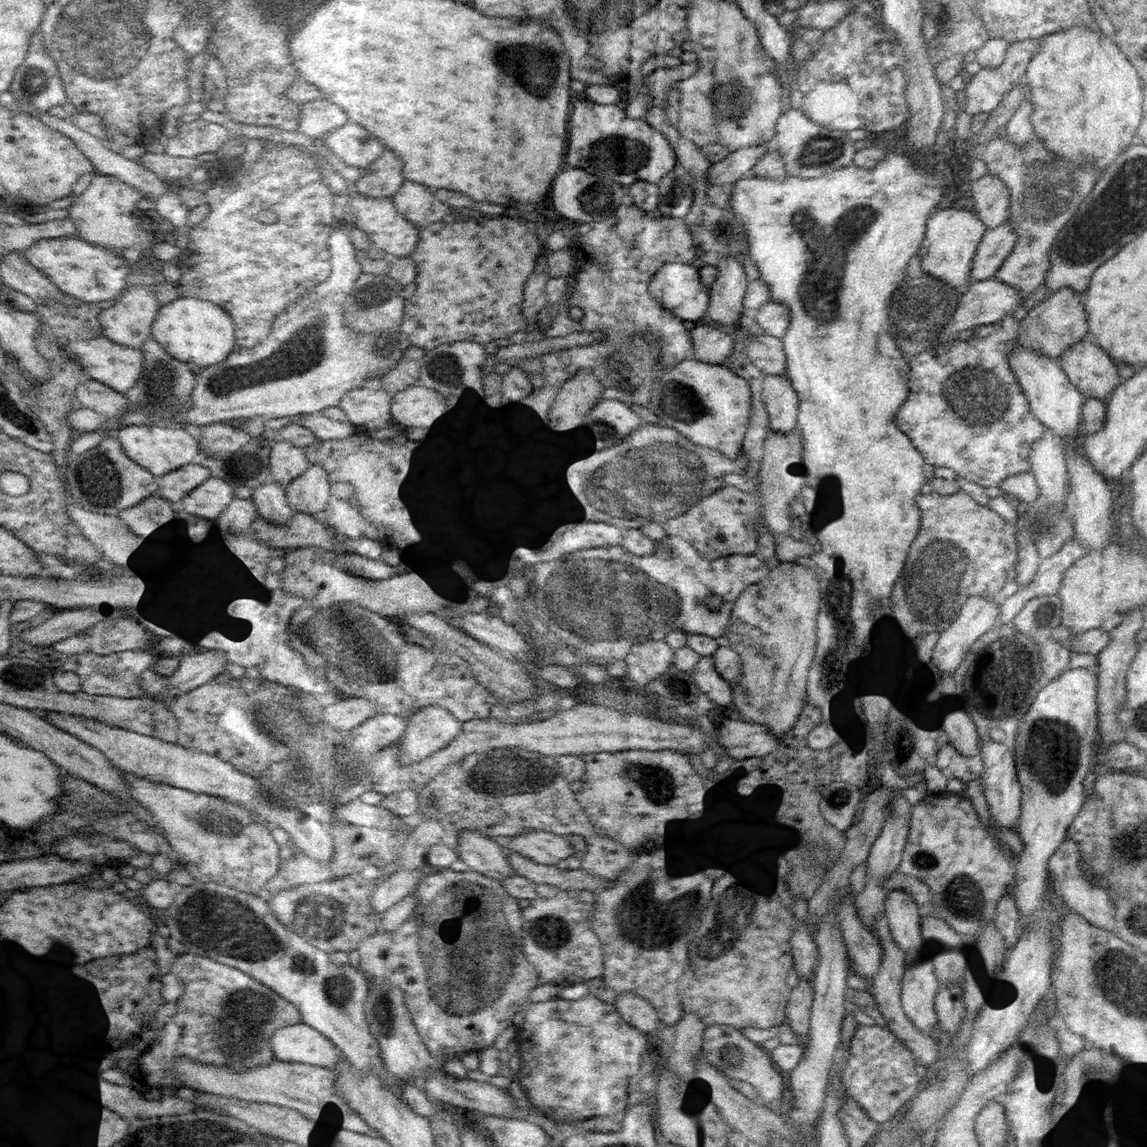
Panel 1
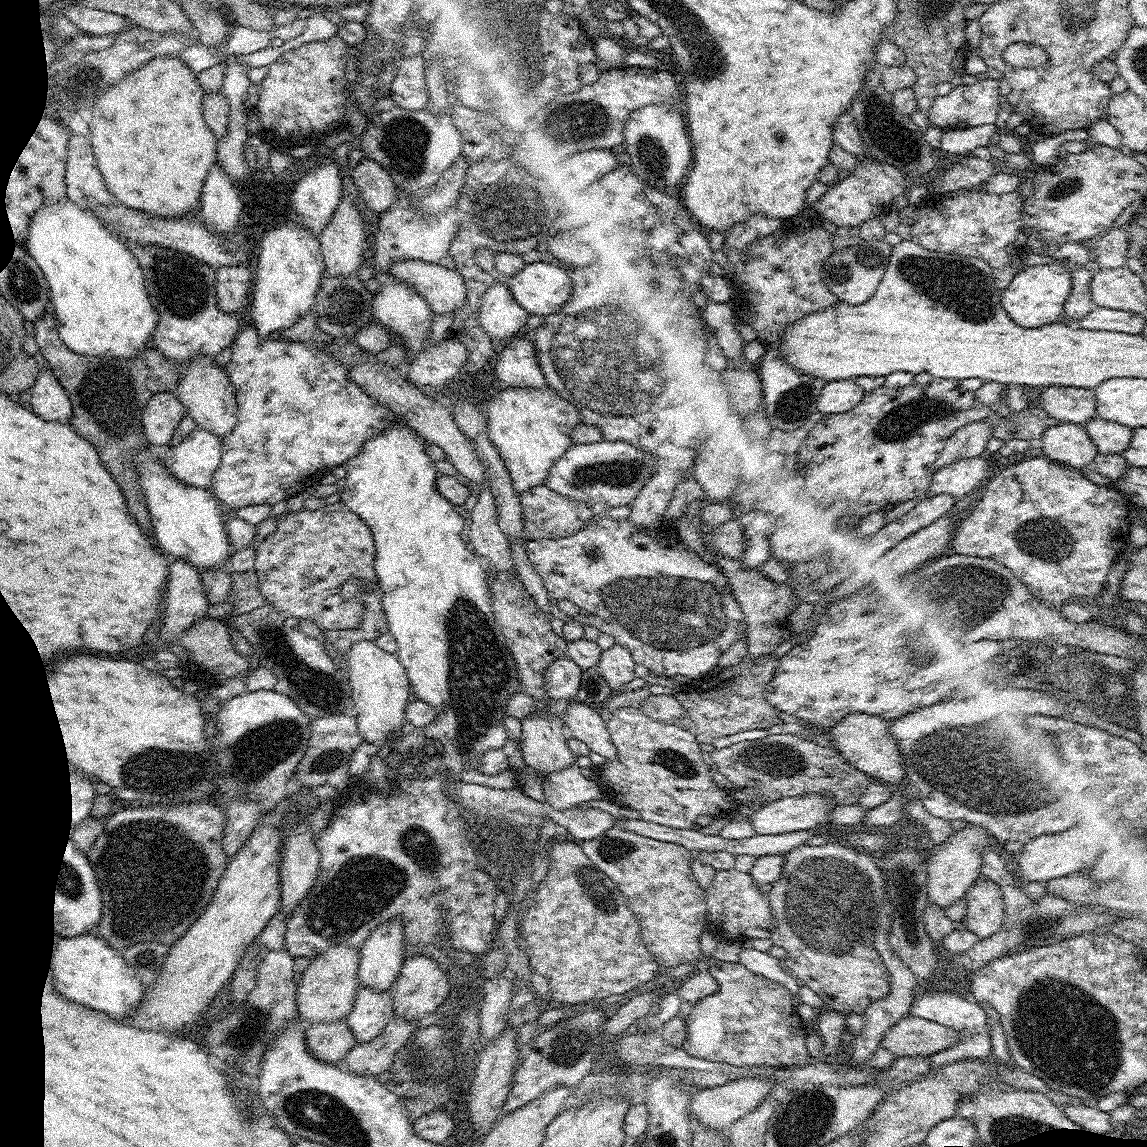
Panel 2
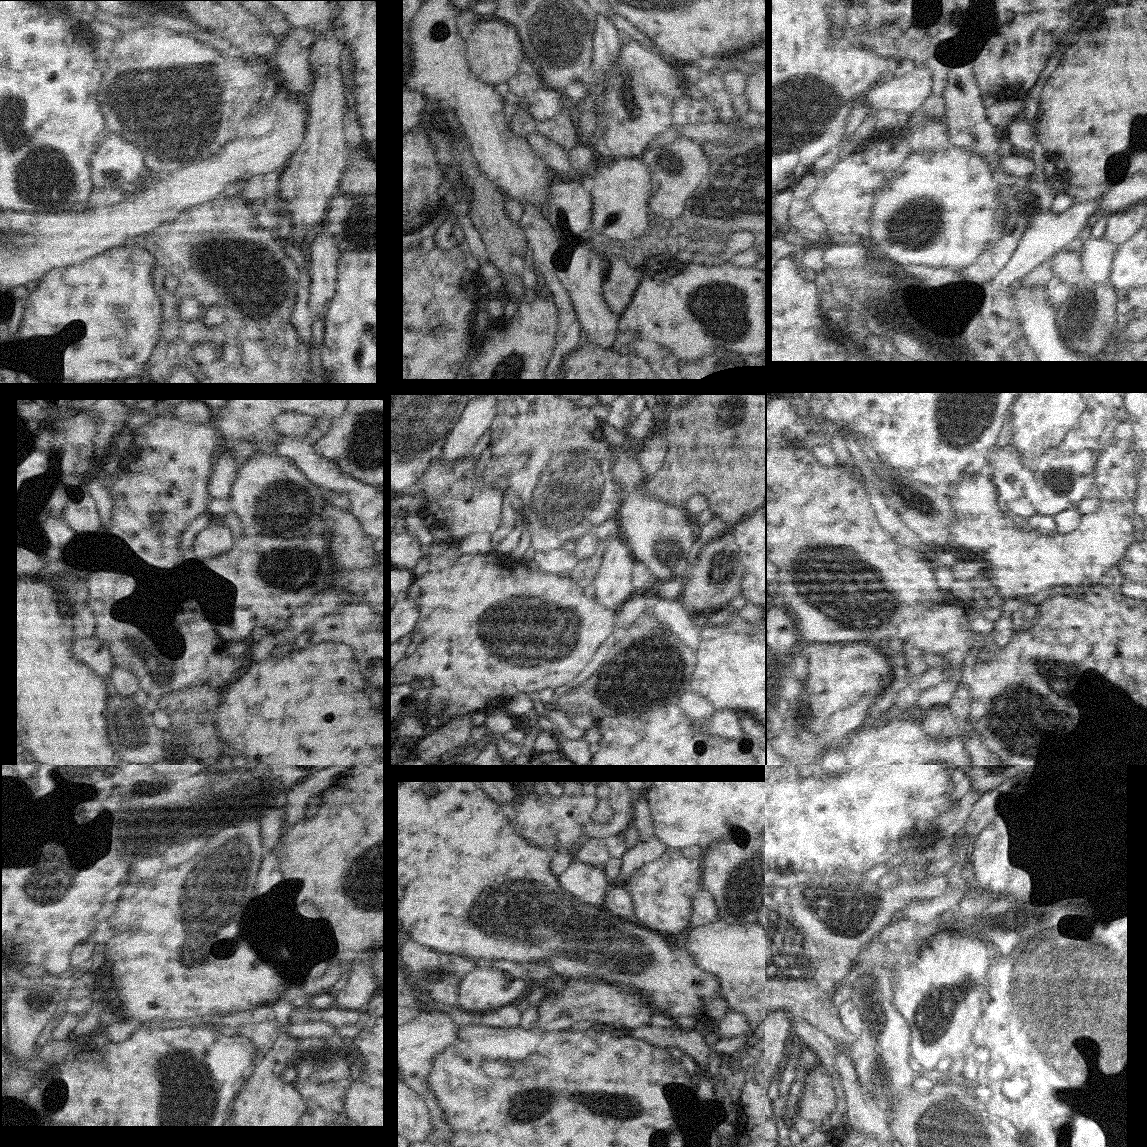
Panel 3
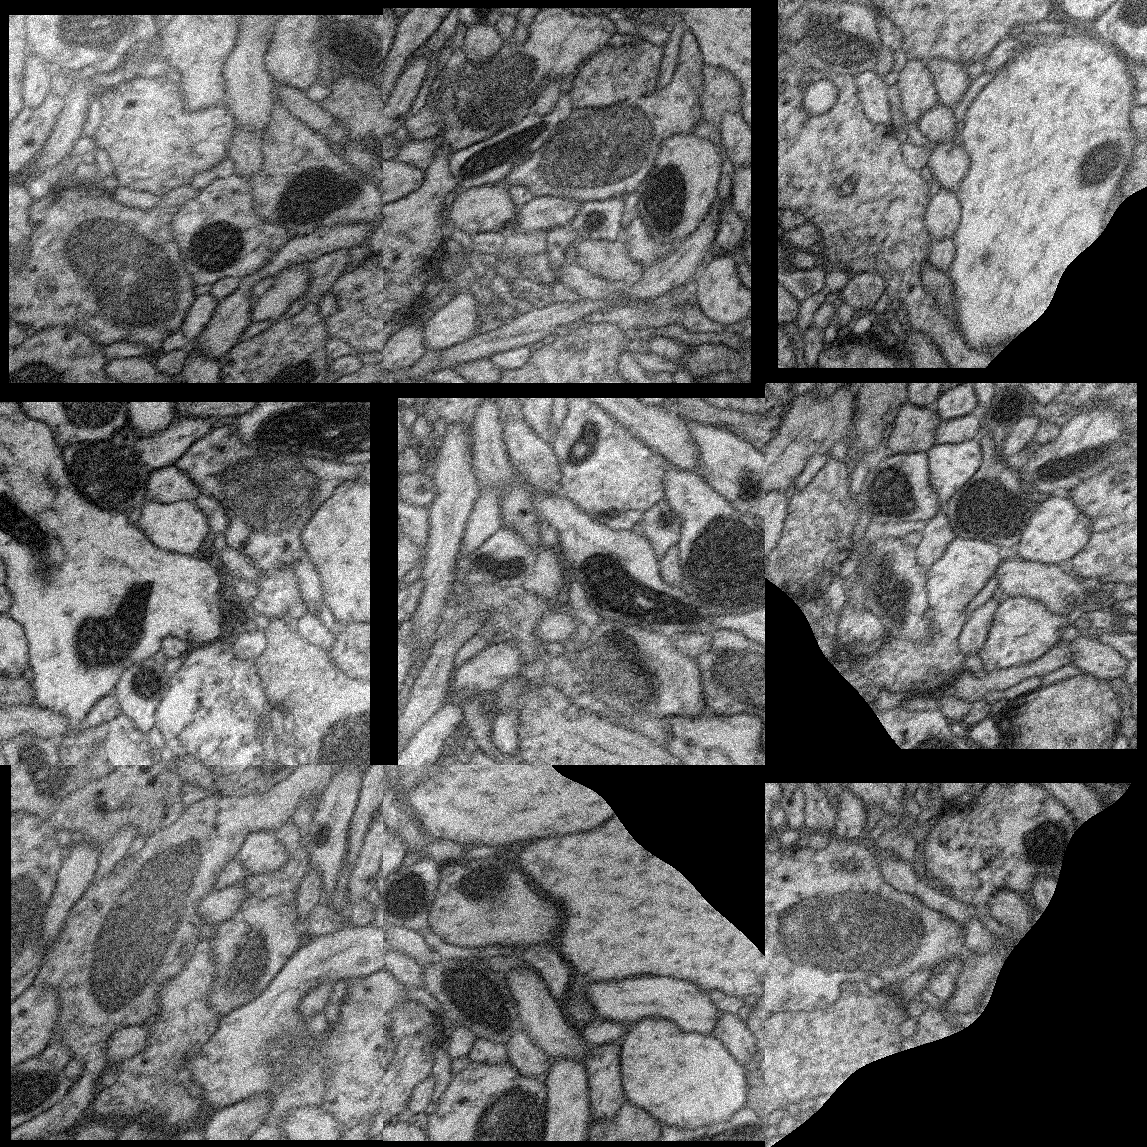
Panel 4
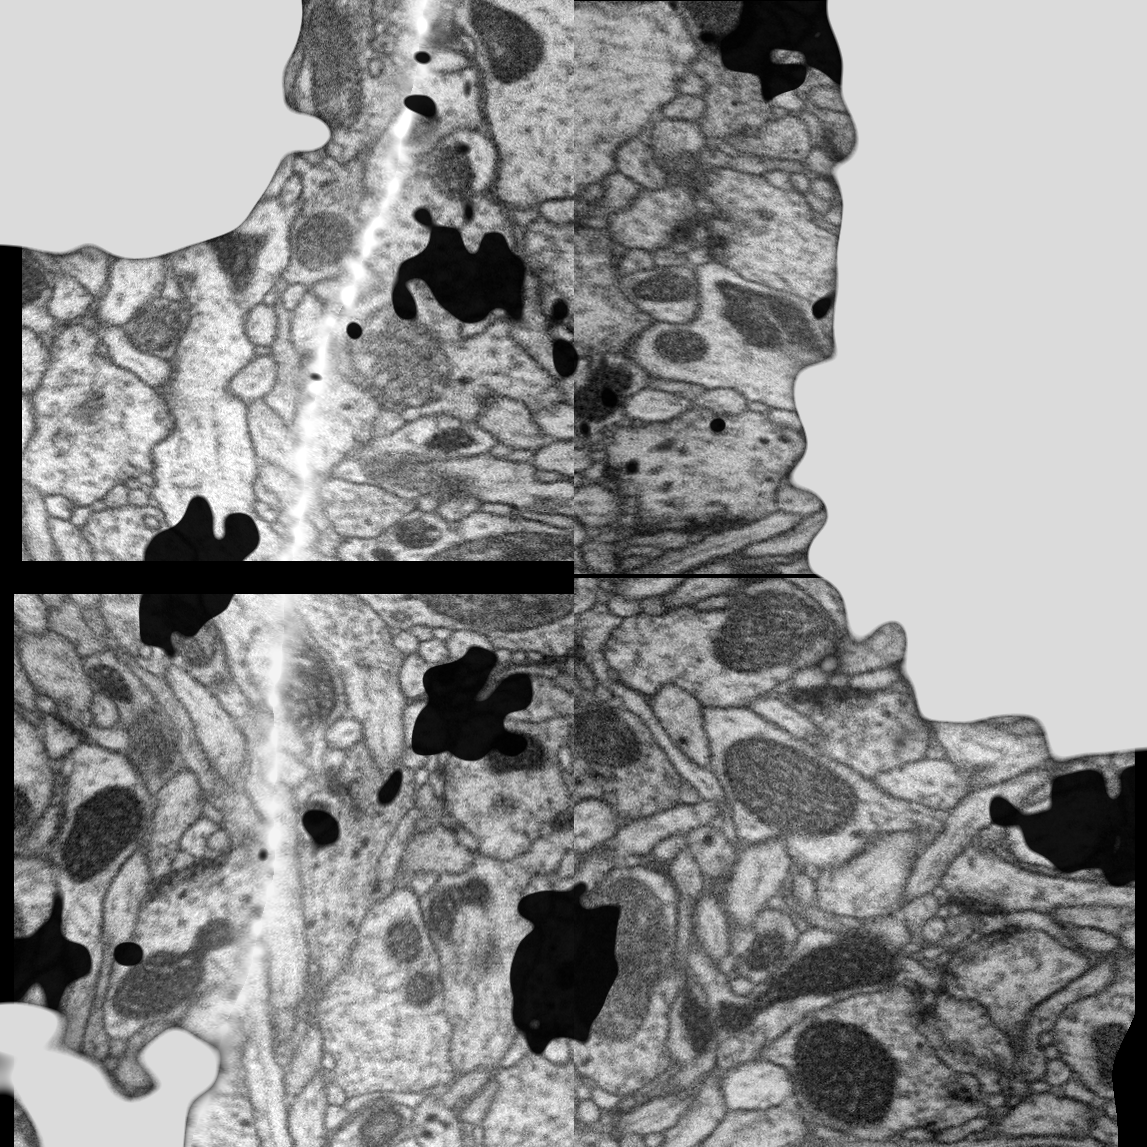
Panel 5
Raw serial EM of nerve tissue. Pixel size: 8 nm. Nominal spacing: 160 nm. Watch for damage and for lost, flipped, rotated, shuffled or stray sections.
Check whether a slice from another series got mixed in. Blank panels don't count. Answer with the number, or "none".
3

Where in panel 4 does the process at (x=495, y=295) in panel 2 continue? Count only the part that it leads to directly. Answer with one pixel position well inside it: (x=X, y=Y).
(x=4, y=635)

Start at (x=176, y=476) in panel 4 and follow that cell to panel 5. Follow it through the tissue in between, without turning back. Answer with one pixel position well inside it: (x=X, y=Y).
(x=90, y=263)

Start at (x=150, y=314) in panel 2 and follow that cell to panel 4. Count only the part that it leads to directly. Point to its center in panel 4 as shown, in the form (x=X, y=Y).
(x=684, y=1078)

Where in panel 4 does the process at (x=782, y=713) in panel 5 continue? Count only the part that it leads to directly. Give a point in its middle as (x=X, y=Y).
(x=218, y=906)

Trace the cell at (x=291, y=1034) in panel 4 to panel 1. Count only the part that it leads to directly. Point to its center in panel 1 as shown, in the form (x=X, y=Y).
(x=306, y=574)

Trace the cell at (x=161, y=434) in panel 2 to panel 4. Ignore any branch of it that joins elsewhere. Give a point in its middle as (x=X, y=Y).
(x=606, y=1098)

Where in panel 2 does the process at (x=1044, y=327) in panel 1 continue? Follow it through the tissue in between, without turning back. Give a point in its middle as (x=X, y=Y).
(x=210, y=400)

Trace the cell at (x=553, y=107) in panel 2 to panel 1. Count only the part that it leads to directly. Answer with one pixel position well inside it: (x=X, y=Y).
(x=604, y=141)

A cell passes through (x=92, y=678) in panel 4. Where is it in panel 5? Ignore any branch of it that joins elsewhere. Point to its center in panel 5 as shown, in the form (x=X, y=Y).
(x=232, y=266)

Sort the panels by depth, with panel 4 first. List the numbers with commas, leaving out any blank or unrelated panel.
4, 1, 5, 2

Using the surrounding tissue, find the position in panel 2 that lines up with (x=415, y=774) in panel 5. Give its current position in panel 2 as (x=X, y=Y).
(x=569, y=756)

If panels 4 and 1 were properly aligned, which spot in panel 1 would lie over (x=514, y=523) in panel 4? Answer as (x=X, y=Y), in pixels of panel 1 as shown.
(x=855, y=836)

